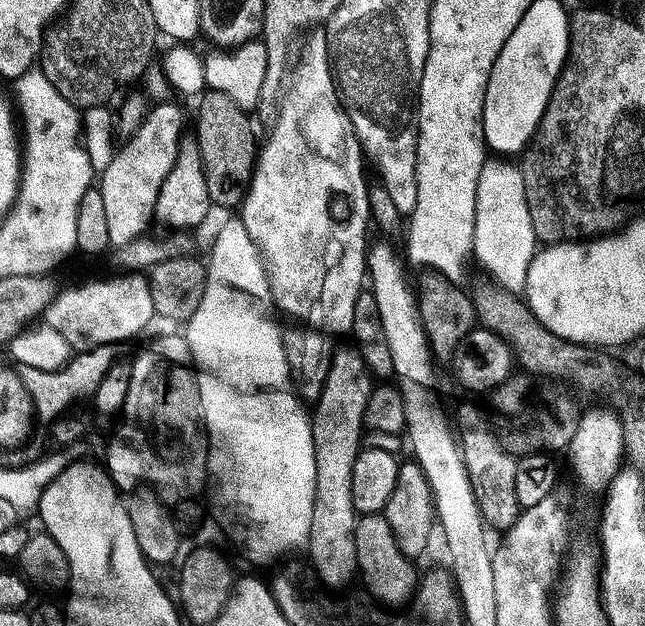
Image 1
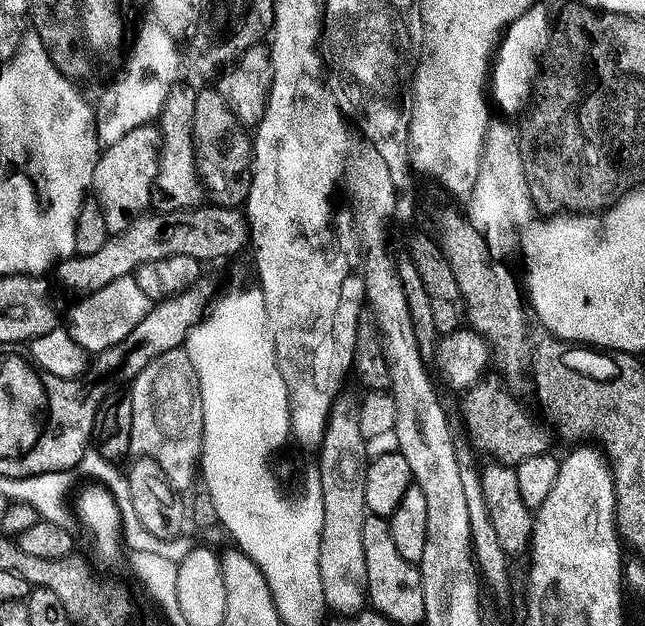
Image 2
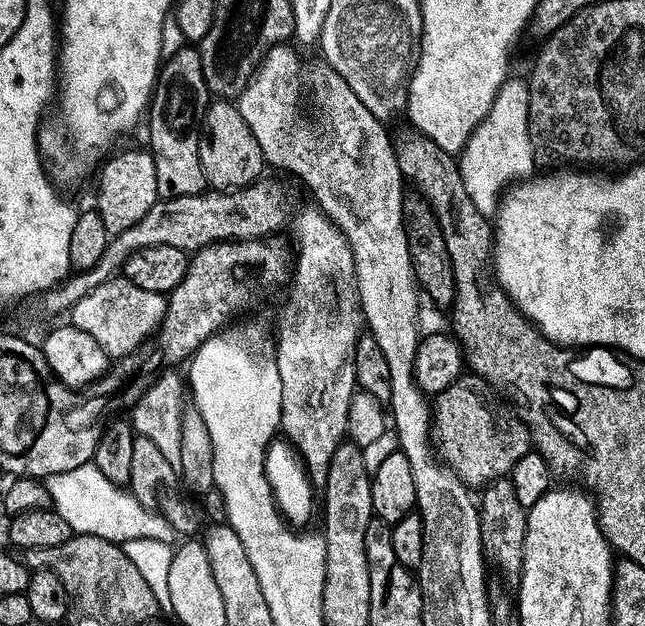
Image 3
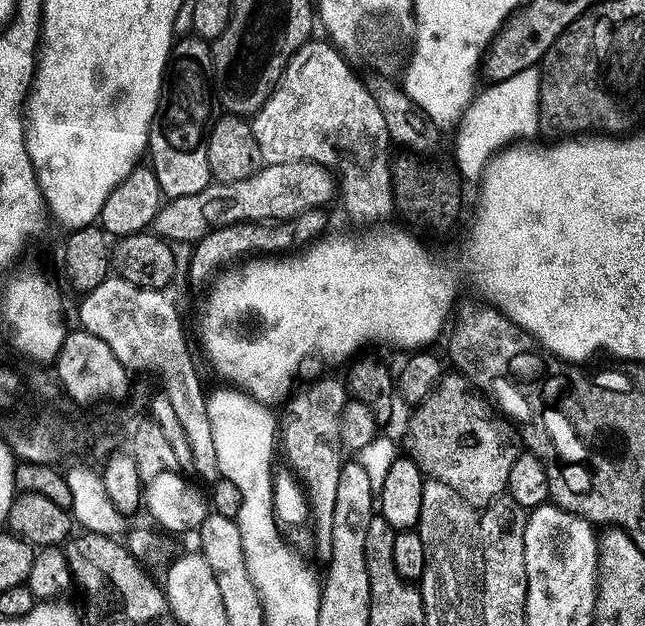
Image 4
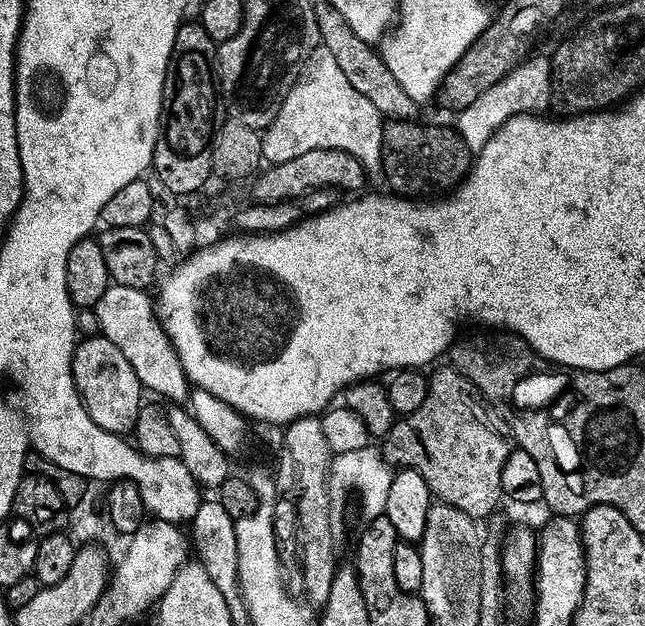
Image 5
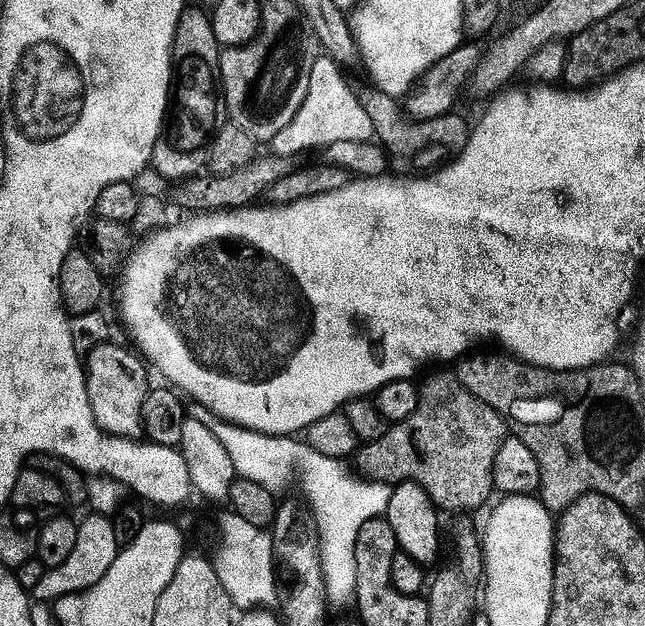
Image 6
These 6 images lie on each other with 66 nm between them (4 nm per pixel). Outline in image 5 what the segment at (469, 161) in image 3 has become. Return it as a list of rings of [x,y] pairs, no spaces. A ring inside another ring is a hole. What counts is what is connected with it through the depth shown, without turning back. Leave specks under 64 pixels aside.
[[[539,54],[533,55],[527,62],[515,68],[505,80],[498,82],[498,86],[486,90],[486,94],[482,94],[482,98],[478,98],[474,106],[465,108],[459,113],[460,137],[464,139],[473,154],[479,154],[496,137],[499,128],[503,128],[518,116],[547,113],[544,111],[547,110],[551,100],[554,100],[552,61],[547,55],[545,57]]]

